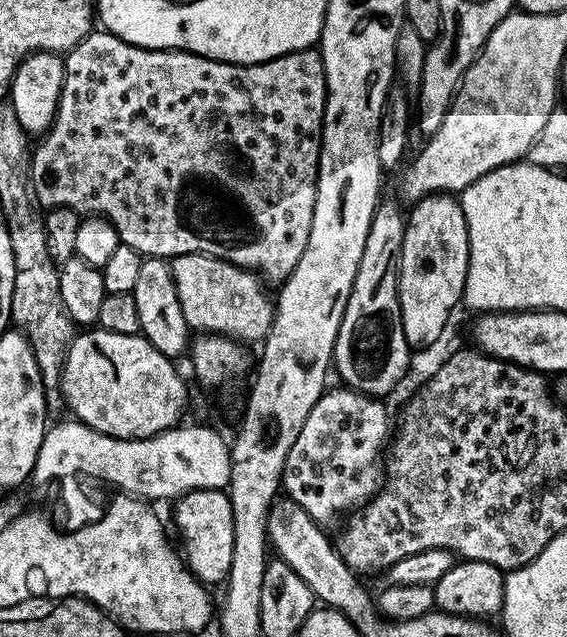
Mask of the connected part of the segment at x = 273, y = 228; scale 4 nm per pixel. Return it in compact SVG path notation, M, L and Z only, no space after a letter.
M92 31L88 33L81 43L77 43L66 54L63 63L63 87L59 106L55 112L55 121L46 133L38 138L39 146L34 146L29 157L29 168L31 171L31 192L35 194L35 200L44 210L48 209L72 209L80 215L98 215L105 218L117 231L120 242L133 247L141 255L147 257L161 257L170 259L182 253L207 253L210 257L220 257L222 261L228 261L234 265L240 265L242 269L250 269L259 274L260 278L268 282L282 283L287 276L301 263L301 254L305 251L305 243L309 243L309 227L313 223L313 203L317 195L317 175L319 174L319 144L323 138L323 116L325 115L325 103L327 102L327 80L325 79L325 67L323 56L319 54L318 48L312 47L286 53L280 57L274 57L268 61L262 61L256 65L234 65L228 61L214 61L208 57L202 57L196 53L184 53L181 49L142 49L139 45L130 45L117 35L106 31Z

